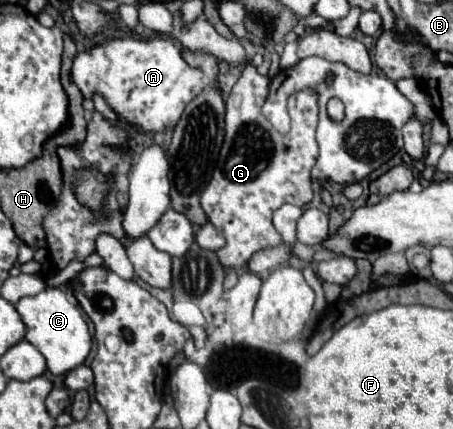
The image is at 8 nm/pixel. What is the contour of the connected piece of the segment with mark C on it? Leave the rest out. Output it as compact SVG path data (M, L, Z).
M46 288L36 296L26 296L16 302L16 310L20 312L26 324L26 340L34 344L46 358L48 370L56 376L66 374L80 366L90 350L92 350L92 336L88 330L88 322L82 316L80 308L68 300L68 296L60 288Z

